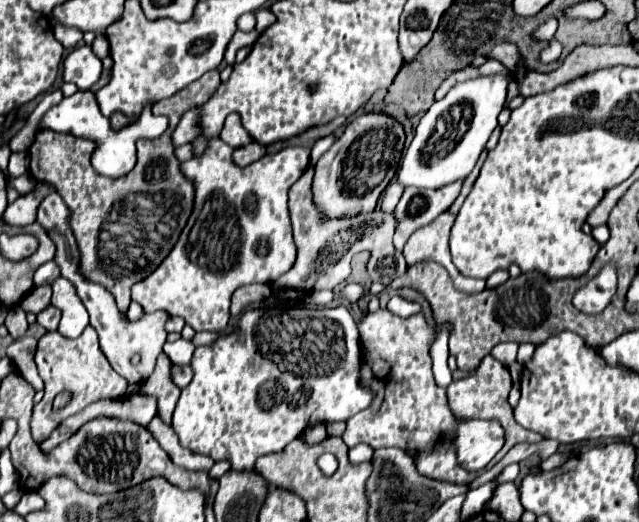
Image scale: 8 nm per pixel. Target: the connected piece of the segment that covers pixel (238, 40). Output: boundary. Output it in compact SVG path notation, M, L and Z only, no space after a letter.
M237 30L229 42L224 54L224 60L227 64L233 67L236 63L235 56L237 51L242 47L252 46L259 36L260 34L256 30L248 33Z

